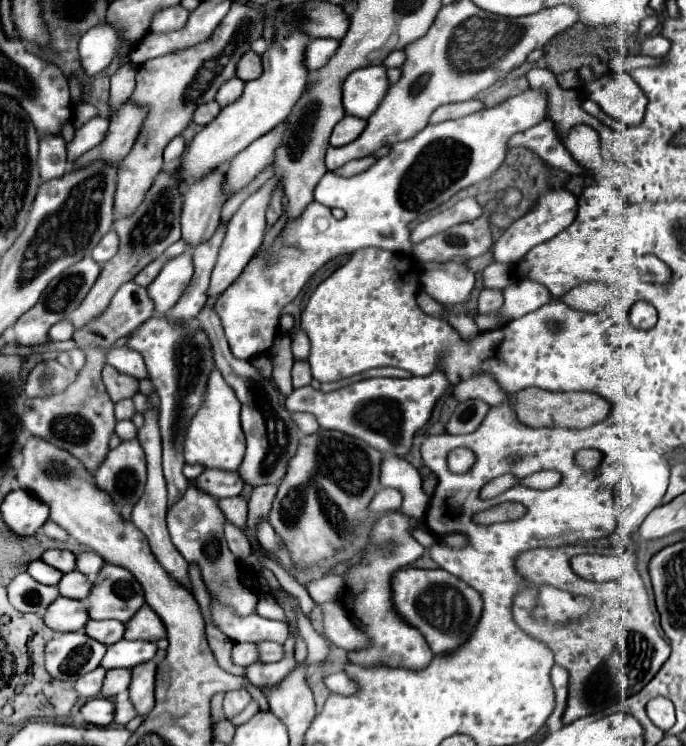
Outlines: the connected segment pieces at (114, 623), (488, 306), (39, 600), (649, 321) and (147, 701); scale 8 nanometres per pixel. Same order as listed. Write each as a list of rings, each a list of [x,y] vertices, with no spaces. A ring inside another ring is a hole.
[[[90,620],[86,626],[84,626],[84,632],[88,636],[92,636],[94,640],[100,640],[102,644],[110,646],[114,642],[118,642],[124,634],[124,624],[118,622],[118,620],[102,620],[102,622],[96,622],[96,620]]]
[[[486,288],[482,290],[482,296],[478,296],[478,312],[496,312],[504,302],[502,290]]]
[[[22,572],[8,584],[8,600],[20,612],[44,614],[52,600],[58,598],[56,586],[44,586],[30,574]]]
[[[644,300],[632,304],[632,308],[630,308],[630,324],[632,326],[644,326],[644,330],[646,330],[646,328],[652,328],[657,320],[658,314],[652,304],[646,304]]]
[[[152,660],[132,668],[132,682],[128,692],[138,716],[146,716],[154,708],[154,674],[156,662]]]

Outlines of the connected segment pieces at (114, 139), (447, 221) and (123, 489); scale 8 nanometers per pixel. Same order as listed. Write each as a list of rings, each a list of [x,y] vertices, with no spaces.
[[[132,100],[124,102],[120,110],[110,118],[110,128],[106,138],[96,148],[82,154],[74,162],[74,166],[88,166],[94,160],[106,160],[114,164],[124,160],[136,136],[140,134],[146,114],[148,114],[148,108],[140,108],[138,104],[132,104]]]
[[[466,198],[466,200],[460,200],[456,202],[452,208],[440,212],[440,214],[434,214],[432,218],[420,222],[412,234],[410,234],[410,242],[412,244],[418,244],[434,234],[440,234],[456,224],[464,224],[464,222],[472,222],[476,218],[480,218],[484,214],[482,206],[474,200],[474,198]]]
[[[122,440],[118,448],[110,450],[104,464],[96,470],[98,488],[106,490],[118,508],[136,504],[146,484],[146,460],[140,440]]]

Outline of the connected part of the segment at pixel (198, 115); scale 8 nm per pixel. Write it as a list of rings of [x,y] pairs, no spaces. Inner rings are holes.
[[[208,102],[208,104],[202,104],[200,108],[196,108],[192,122],[206,126],[206,124],[210,124],[210,122],[212,122],[212,120],[218,116],[218,112],[220,112],[220,106],[218,106],[216,102]]]

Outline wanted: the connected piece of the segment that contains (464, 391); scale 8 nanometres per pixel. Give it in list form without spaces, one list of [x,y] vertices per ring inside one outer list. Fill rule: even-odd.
[[[476,376],[476,378],[470,378],[466,382],[456,384],[452,390],[452,396],[458,400],[480,398],[480,400],[488,402],[490,406],[504,402],[504,394],[502,394],[500,386],[490,376]]]

